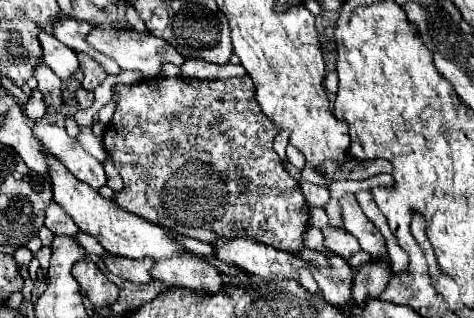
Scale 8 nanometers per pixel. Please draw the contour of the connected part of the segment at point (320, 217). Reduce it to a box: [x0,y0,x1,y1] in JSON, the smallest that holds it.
[309,207,327,227]

